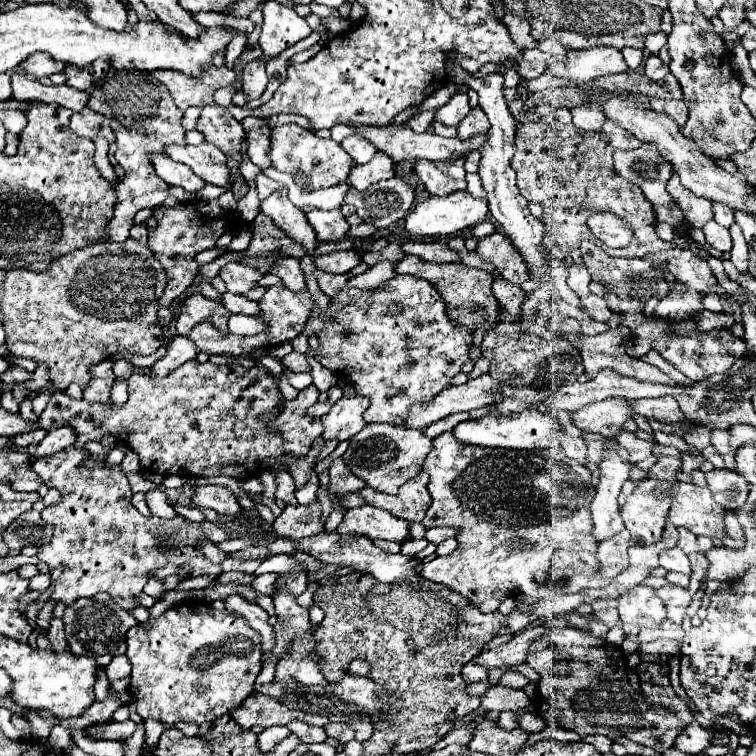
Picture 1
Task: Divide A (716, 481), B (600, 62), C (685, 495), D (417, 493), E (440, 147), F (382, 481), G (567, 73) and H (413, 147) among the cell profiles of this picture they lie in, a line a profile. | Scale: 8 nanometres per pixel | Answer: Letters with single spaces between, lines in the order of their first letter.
A
B G
C
D
E H
F

